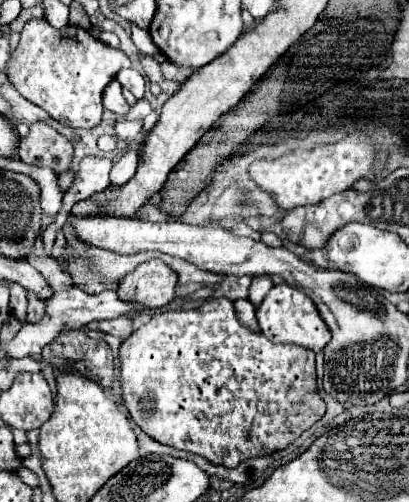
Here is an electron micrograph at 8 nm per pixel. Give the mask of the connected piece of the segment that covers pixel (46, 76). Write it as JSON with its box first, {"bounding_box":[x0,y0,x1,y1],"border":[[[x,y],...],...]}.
{"bounding_box":[18,17,130,129],"border":[[[44,17],[40,19],[30,19],[24,25],[24,37],[20,39],[24,45],[24,59],[32,61],[32,87],[18,87],[20,95],[32,101],[34,105],[42,107],[52,119],[58,123],[72,127],[72,129],[94,129],[100,125],[102,119],[102,93],[106,85],[116,77],[116,73],[124,67],[130,67],[130,59],[124,51],[114,49],[100,39],[92,37],[90,31],[78,29],[78,27],[64,27],[56,29],[52,27]]]}

